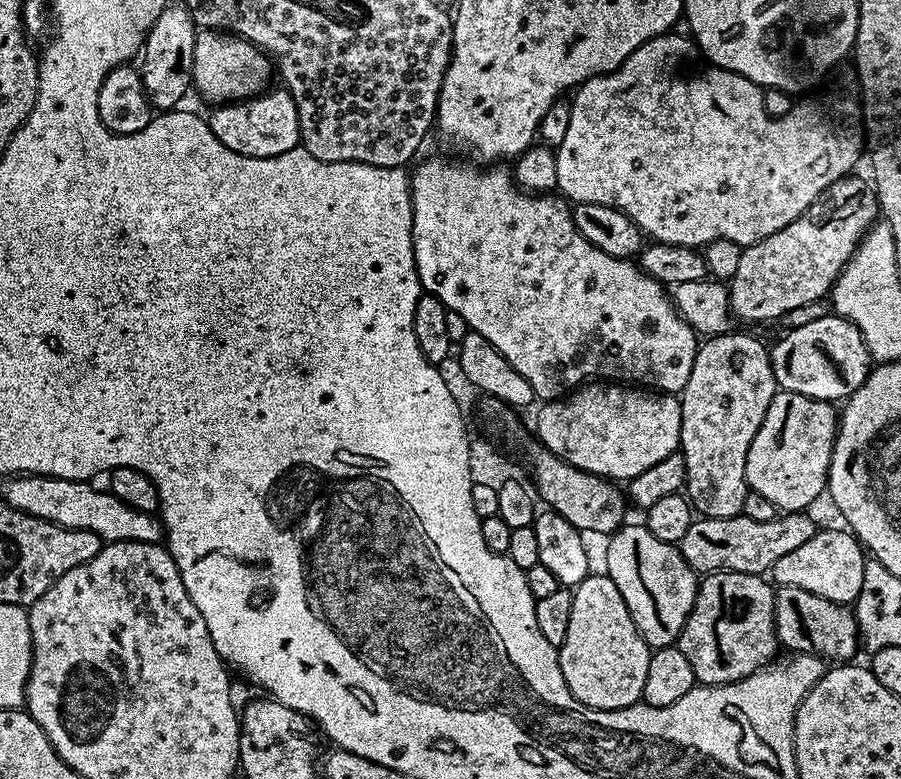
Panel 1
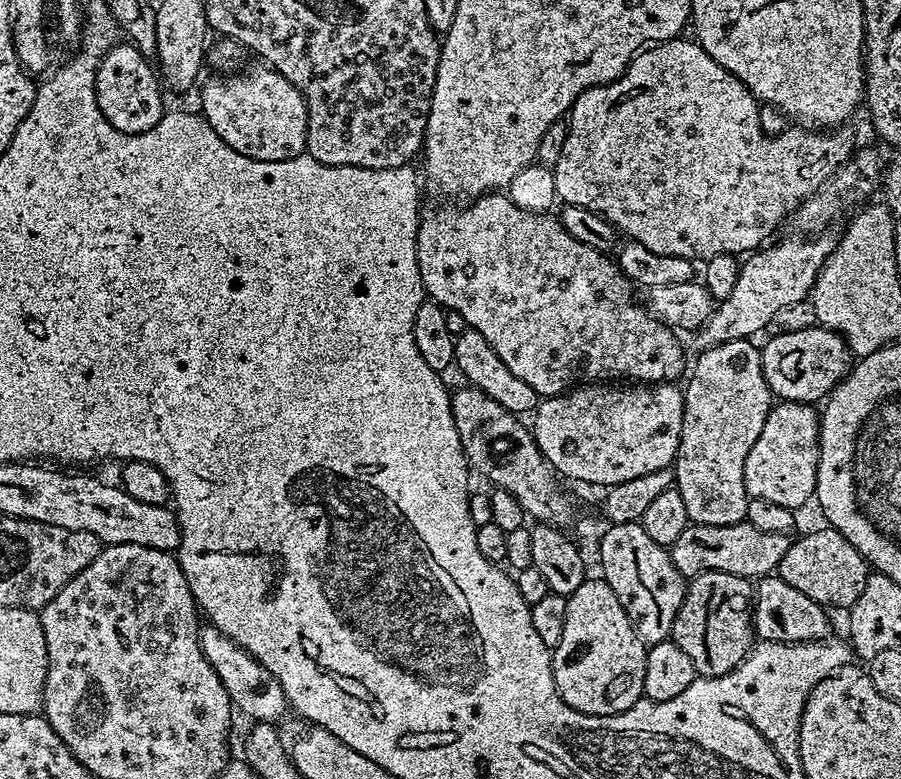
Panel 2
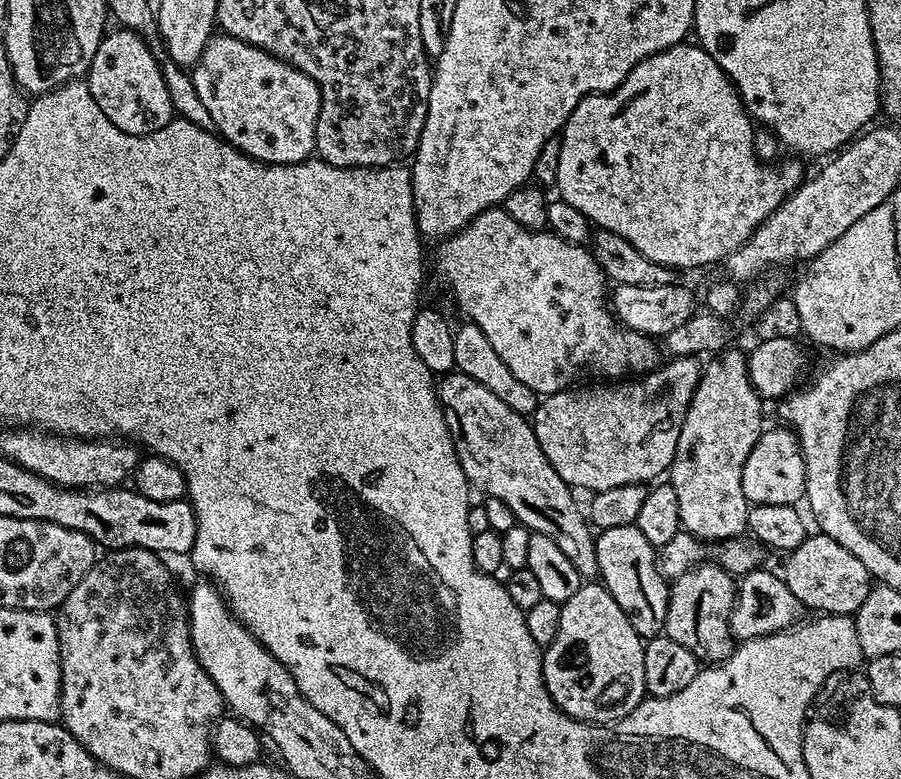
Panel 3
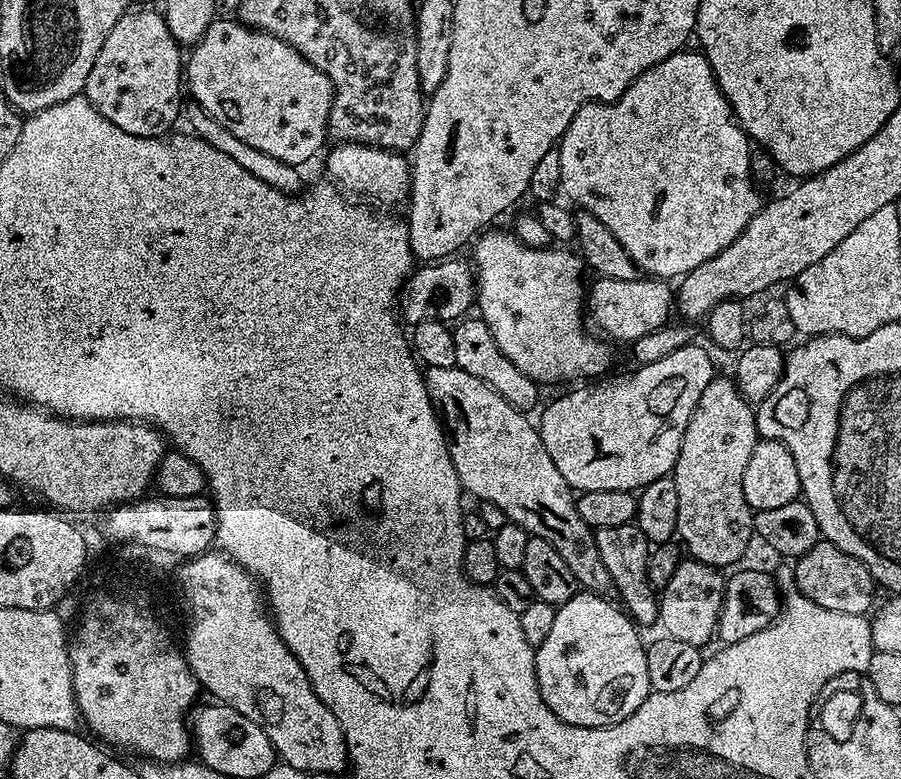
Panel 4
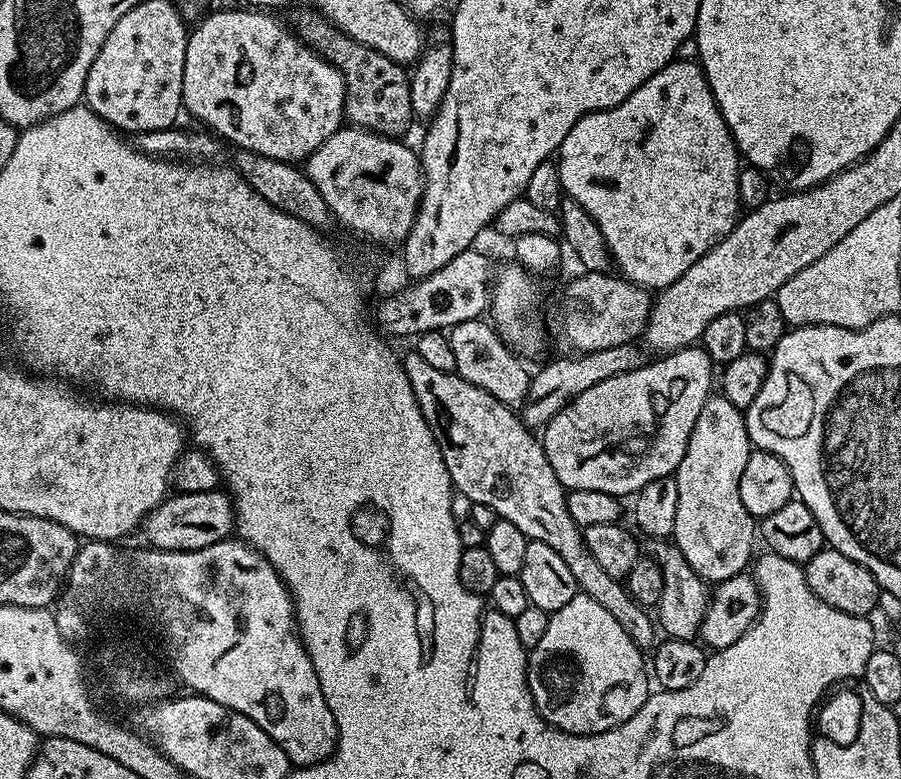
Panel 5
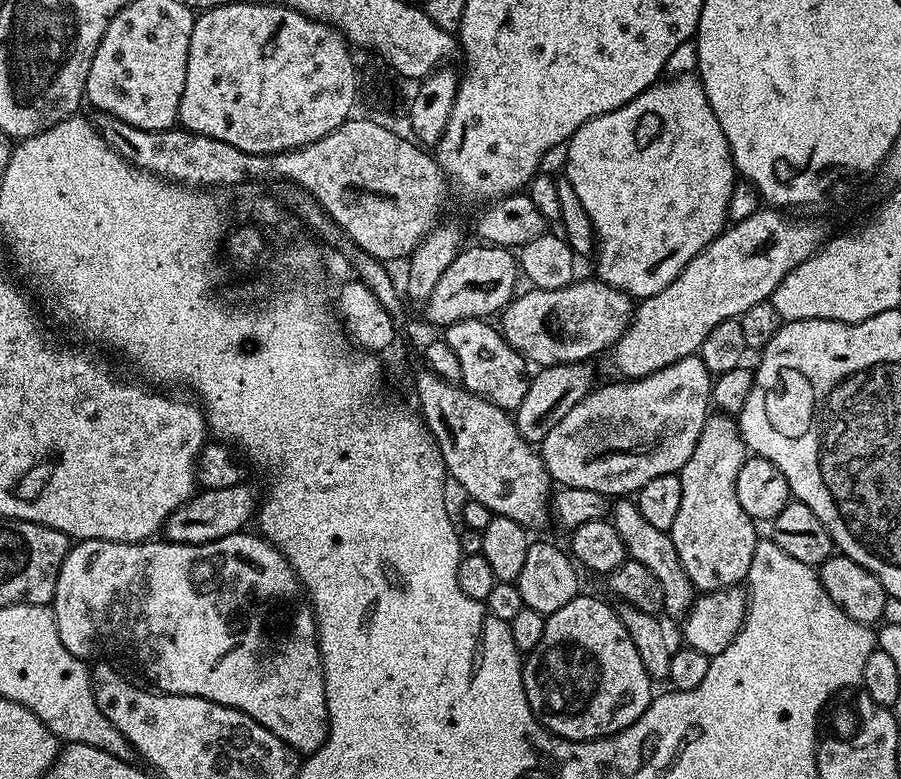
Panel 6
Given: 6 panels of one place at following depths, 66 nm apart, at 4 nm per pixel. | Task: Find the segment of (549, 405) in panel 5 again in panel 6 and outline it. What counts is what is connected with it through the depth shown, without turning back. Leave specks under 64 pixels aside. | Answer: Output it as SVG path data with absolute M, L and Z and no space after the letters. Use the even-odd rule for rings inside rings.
M587 360L570 362L569 364L555 364L549 368L540 368L539 371L529 379L526 398L522 398L522 406L518 406L514 413L514 421L518 434L530 445L539 446L543 444L546 434L586 398L586 394L592 391L597 383L596 372L593 365Z

